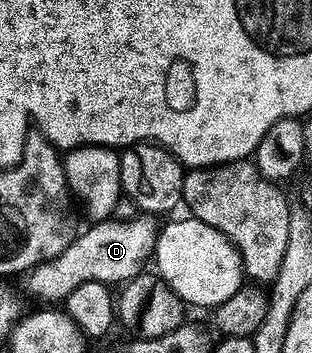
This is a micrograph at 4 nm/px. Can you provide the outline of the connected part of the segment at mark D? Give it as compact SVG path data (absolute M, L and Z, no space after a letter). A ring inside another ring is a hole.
M138 214L133 220L119 220L110 218L108 220L100 220L97 223L90 223L86 232L78 231L71 243L60 252L58 256L54 256L51 260L44 260L42 264L37 265L28 273L27 279L29 284L42 296L45 300L64 301L66 296L71 294L71 290L75 290L75 286L83 286L83 282L103 282L110 286L121 284L124 280L133 280L141 272L141 263L145 259L154 255L157 238L159 235L159 224L156 224L154 217L149 214Z

